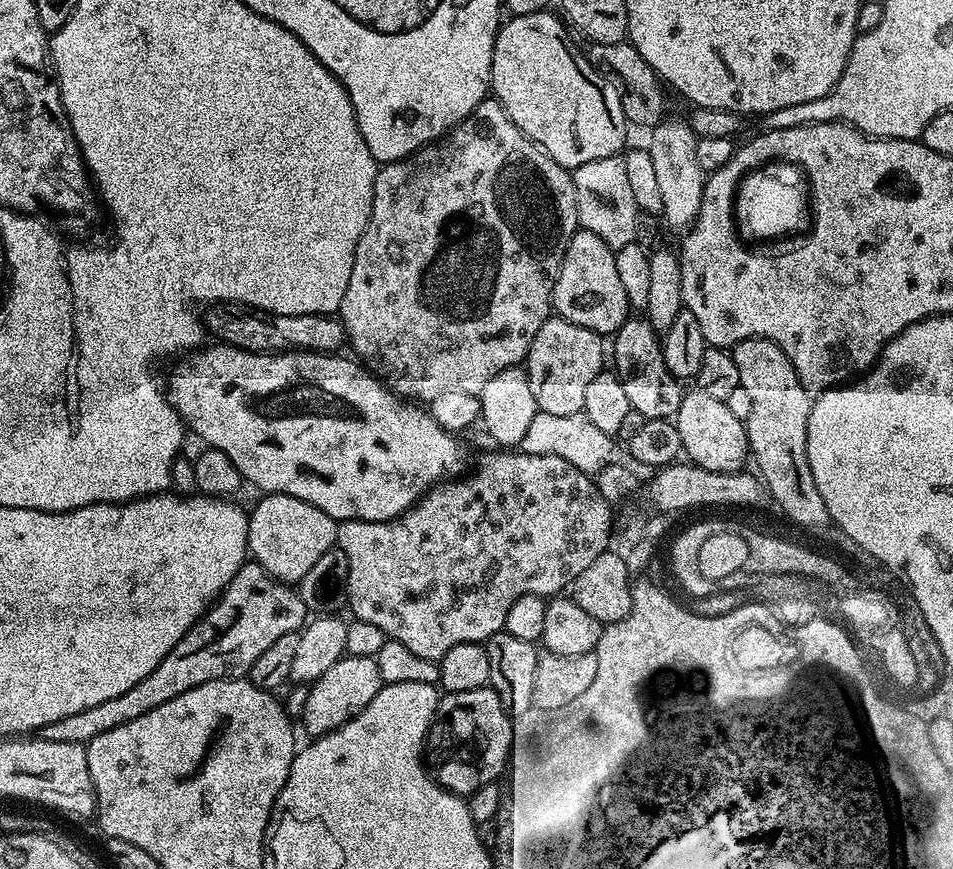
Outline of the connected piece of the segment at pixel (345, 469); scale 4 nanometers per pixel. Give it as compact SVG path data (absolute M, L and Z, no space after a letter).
M223 342L213 343L213 348L209 346L201 347L199 350L193 351L187 358L181 359L180 365L176 368L176 381L172 384L172 389L167 389L166 395L168 401L172 403L172 409L180 416L180 419L184 421L187 431L192 432L200 440L205 440L203 443L209 448L217 448L222 450L222 454L226 454L230 458L230 462L234 462L234 466L238 466L241 477L245 481L248 480L256 488L261 488L261 493L267 494L270 492L277 492L278 494L286 494L287 496L293 496L294 498L302 498L302 502L310 502L310 506L318 506L318 510L322 510L326 514L330 514L330 518L337 522L341 520L369 520L371 524L378 524L382 520L393 520L395 516L400 516L403 512L408 511L417 500L420 499L424 493L429 492L431 488L436 487L445 478L456 478L465 471L464 468L464 448L460 444L456 444L457 437L451 432L442 430L442 426L438 426L438 422L434 422L431 411L427 407L421 406L416 402L409 402L407 399L401 398L396 395L395 392L388 389L385 384L380 383L367 368L361 366L355 359L349 358L347 360L344 354L325 354L322 352L297 352L295 350L289 350L286 352L247 352L241 348L233 348L231 344L225 344Z

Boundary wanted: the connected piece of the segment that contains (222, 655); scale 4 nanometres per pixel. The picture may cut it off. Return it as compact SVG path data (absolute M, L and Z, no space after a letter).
M246 562L234 574L234 578L227 588L220 593L215 604L200 617L195 626L180 639L178 646L142 678L126 694L118 694L118 698L110 698L107 702L98 702L98 706L90 706L90 710L78 710L78 714L70 714L67 718L58 718L58 722L50 722L50 726L39 729L39 739L46 742L74 742L75 744L88 745L98 734L106 734L106 730L114 730L114 726L123 726L126 722L131 722L134 718L139 718L149 710L154 710L154 706L162 706L162 702L170 702L170 698L178 698L178 694L186 694L194 686L202 686L211 680L231 680L233 678L247 677L250 666L258 662L258 658L267 648L273 644L277 638L282 638L282 634L300 632L310 613L308 607L300 597L299 591L293 585L284 583L283 580L276 580L260 564Z

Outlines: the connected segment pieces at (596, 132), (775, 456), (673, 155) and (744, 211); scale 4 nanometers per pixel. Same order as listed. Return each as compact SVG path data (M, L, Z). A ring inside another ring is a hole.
M545 10L512 16L501 23L492 55L491 91L518 130L525 132L550 159L571 170L598 158L623 153L626 148L624 139L630 128L622 114L618 90L614 90L610 81L602 78L594 66L590 66L587 55L564 29L565 21L557 16L552 10Z
M743 340L735 348L731 349L734 358L734 366L738 366L738 378L740 379L740 387L746 390L746 395L750 397L750 418L746 422L748 430L748 451L751 459L756 460L755 471L758 473L767 495L772 496L772 500L778 507L784 511L784 516L788 520L793 520L800 528L820 528L823 524L829 523L828 511L826 510L826 502L822 502L822 494L818 494L818 486L814 486L814 473L810 471L810 458L806 450L806 442L808 441L808 423L810 422L810 410L812 409L813 397L802 386L802 382L798 378L798 374L794 370L794 366L790 362L790 358L786 358L786 354L777 344L769 340Z
M671 120L660 121L649 133L650 144L646 149L652 158L652 165L657 177L657 187L662 199L662 218L667 224L678 232L691 227L701 208L701 198L704 193L706 173L701 170L697 161L697 135L687 121Z
M787 162L753 168L736 190L736 202L732 206L736 234L749 246L764 246L760 244L767 240L784 240L787 236L803 237L814 219L811 203L810 185L803 168Z

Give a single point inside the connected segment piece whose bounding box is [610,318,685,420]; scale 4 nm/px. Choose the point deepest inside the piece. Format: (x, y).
(654, 394)

